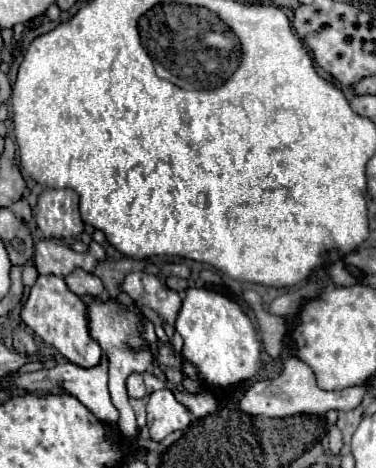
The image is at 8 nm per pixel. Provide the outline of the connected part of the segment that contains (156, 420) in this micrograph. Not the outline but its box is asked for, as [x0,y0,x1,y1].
[146,389,190,443]

